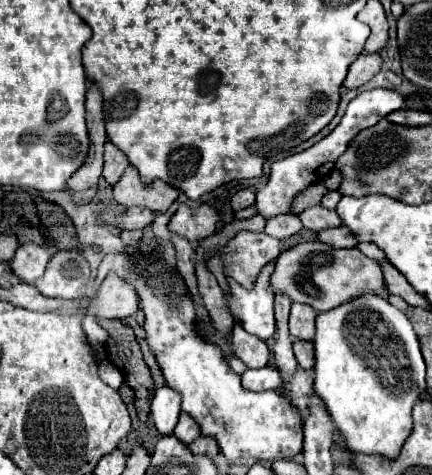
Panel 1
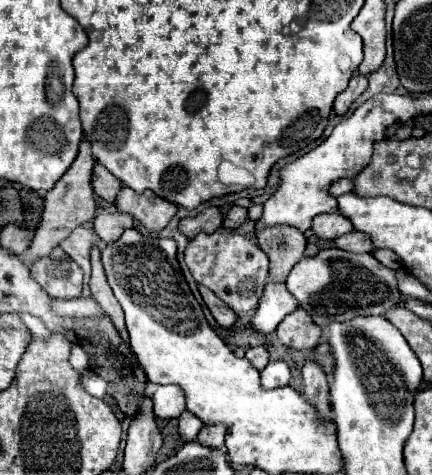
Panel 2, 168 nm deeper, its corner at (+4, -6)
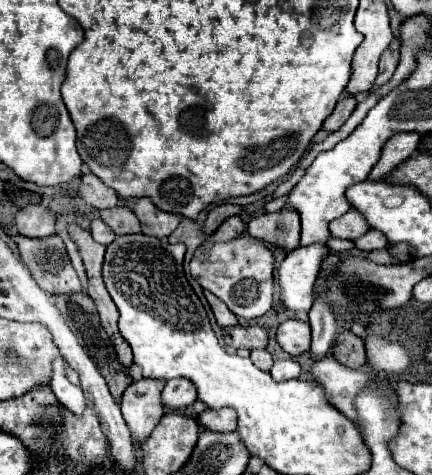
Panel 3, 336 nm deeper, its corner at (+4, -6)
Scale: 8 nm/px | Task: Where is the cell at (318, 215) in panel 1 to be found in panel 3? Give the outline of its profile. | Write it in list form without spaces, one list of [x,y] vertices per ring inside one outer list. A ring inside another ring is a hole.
[[[350,210],[344,216],[336,218],[330,222],[330,232],[334,238],[344,238],[344,240],[356,240],[360,236],[364,236],[370,230],[368,222],[364,220],[364,216],[358,210]]]

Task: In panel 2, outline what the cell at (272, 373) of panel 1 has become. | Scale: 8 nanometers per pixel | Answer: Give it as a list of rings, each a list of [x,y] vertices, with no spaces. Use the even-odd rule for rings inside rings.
[[[270,362],[262,372],[260,372],[260,384],[264,388],[280,388],[286,386],[290,380],[290,368],[286,362]]]

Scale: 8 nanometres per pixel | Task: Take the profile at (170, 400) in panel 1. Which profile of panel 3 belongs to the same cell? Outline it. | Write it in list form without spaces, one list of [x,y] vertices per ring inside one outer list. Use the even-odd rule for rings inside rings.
[[[172,378],[166,382],[162,392],[162,402],[166,408],[184,410],[196,402],[196,386],[184,378]]]

